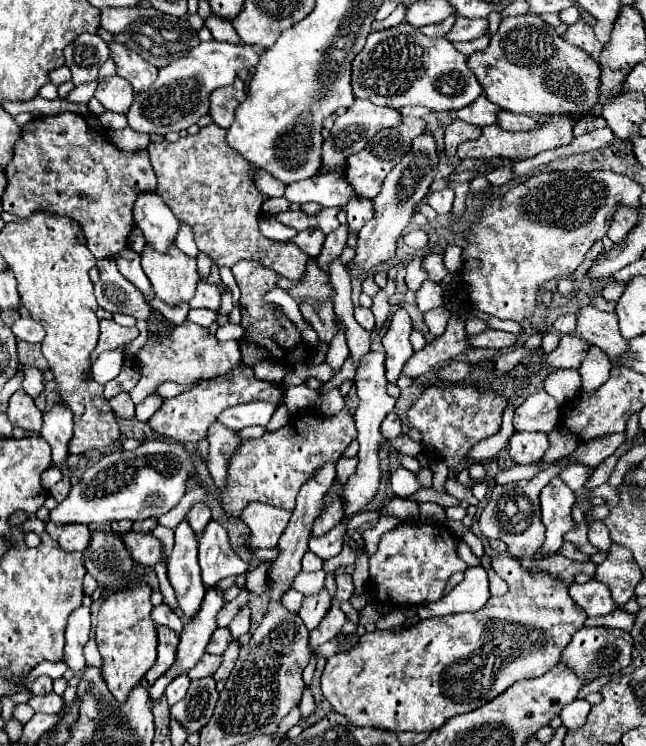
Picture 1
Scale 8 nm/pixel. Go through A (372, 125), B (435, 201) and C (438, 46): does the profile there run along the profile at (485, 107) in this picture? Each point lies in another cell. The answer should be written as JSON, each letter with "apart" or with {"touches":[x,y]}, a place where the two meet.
{"A":"apart","B":"apart","C":{"touches":[469,103]}}

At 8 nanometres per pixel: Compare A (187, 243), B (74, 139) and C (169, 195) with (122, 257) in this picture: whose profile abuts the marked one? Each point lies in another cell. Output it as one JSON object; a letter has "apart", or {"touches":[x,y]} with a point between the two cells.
{"A":"apart","B":{"touches":[119,251]},"C":"apart"}

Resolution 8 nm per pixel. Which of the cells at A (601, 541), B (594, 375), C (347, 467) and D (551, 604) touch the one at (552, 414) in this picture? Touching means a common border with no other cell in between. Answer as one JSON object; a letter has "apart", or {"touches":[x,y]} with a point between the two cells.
{"A":"apart","B":"apart","C":"apart","D":"apart"}

